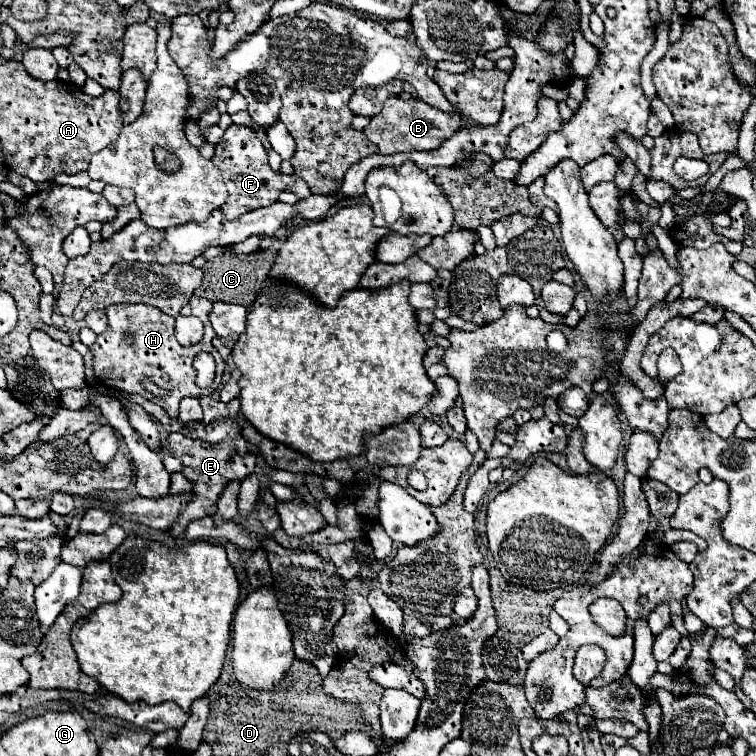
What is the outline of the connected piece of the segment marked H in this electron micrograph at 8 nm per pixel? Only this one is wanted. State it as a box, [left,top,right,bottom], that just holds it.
[90,296,226,418]

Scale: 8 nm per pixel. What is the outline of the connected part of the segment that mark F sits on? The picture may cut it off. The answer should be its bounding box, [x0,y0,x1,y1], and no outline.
[212,124,312,220]

